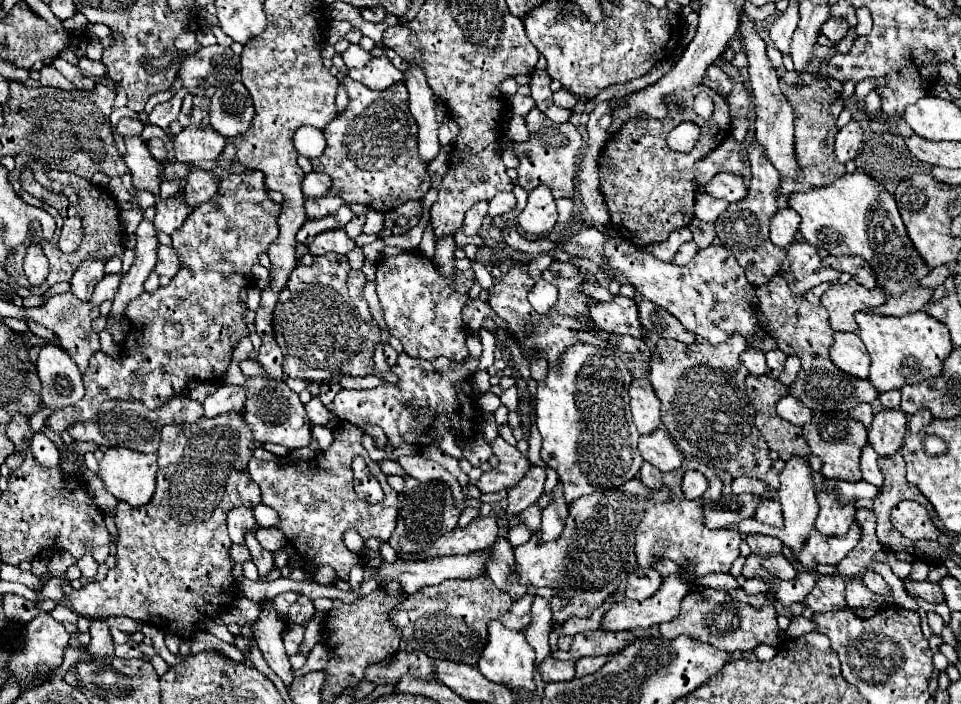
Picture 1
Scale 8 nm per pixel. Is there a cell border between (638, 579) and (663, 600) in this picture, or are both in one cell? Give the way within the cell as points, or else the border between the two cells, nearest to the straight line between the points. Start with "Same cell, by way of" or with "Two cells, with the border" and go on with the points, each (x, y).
Two cells, with the border (622, 596), (644, 602), (659, 591), (661, 584), (664, 584), (664, 577)

